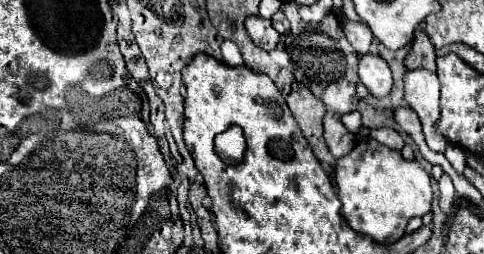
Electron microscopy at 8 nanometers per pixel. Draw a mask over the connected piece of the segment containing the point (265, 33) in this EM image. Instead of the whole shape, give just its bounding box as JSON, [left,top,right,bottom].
[246,16,278,50]

